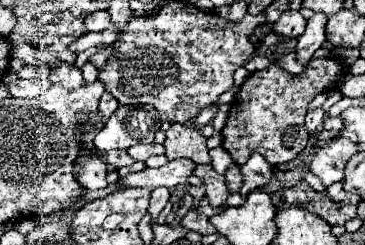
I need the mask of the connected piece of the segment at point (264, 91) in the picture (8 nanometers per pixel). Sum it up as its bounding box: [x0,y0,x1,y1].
[223,57,345,165]

